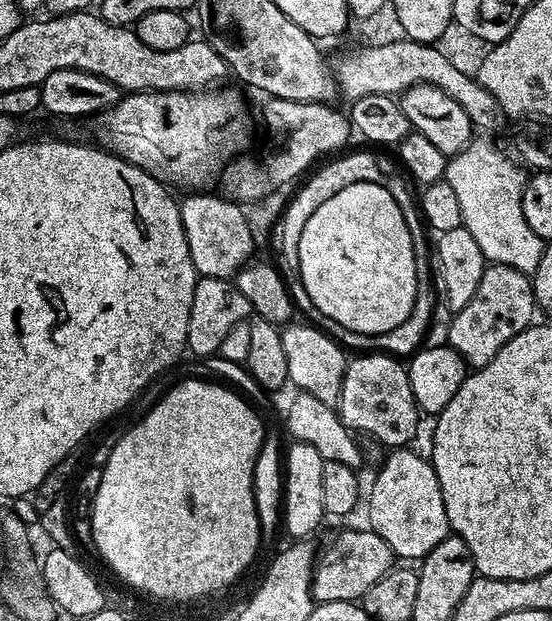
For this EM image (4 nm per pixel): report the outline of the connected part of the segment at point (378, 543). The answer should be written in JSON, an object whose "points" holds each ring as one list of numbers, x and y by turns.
{"points":[[371,530,349,532,329,553,325,561,316,565,313,574,313,595,320,603,339,602,340,600,360,601,361,597,395,568,395,557,391,546]]}

